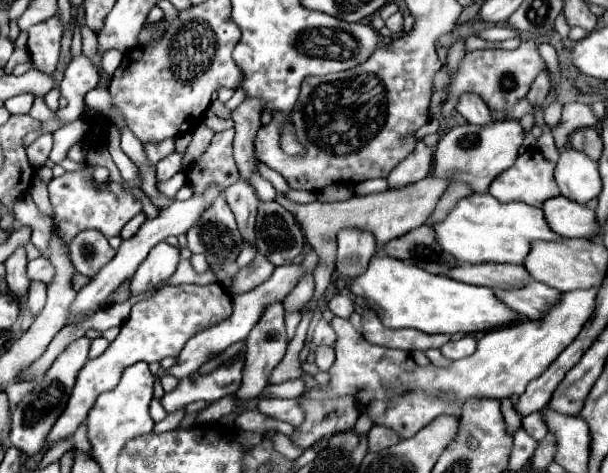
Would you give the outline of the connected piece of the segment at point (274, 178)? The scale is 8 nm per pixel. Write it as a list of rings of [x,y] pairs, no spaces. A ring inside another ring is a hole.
[[[258,163],[258,171],[262,177],[267,179],[273,185],[277,193],[287,193],[291,189],[279,173],[273,171],[263,163]]]

